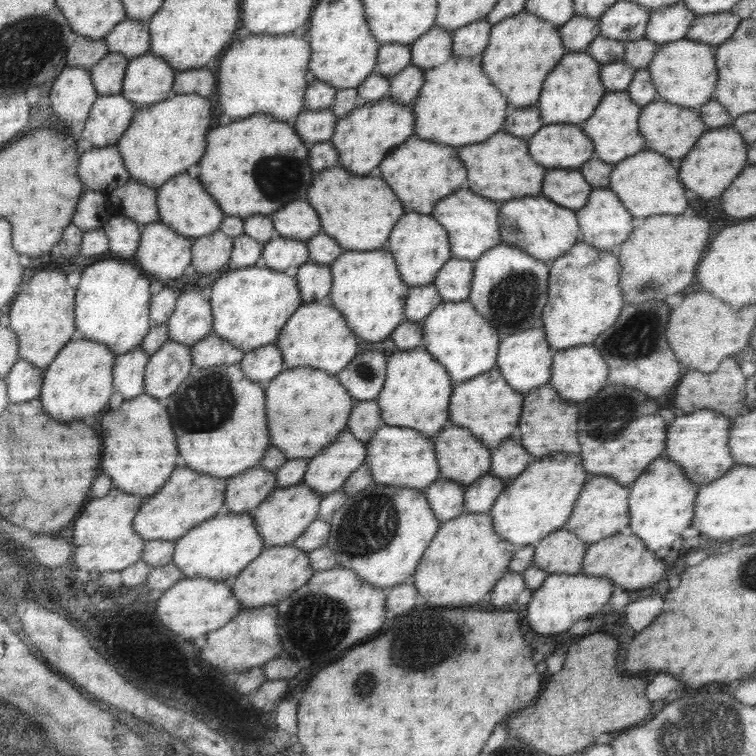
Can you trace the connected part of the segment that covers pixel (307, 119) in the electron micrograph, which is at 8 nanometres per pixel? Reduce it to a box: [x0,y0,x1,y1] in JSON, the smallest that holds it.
[292,110,338,146]

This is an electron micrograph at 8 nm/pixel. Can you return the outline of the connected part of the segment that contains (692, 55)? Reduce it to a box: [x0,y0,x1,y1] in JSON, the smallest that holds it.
[647,38,718,110]

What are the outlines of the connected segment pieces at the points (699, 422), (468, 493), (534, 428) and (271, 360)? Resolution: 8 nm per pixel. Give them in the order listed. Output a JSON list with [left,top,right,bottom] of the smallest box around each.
[[662,409,737,487],[464,474,511,513],[515,385,581,459],[239,345,285,388]]

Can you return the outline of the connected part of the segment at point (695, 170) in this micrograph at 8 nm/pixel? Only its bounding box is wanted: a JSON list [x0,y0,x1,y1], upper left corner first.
[680,123,748,200]

